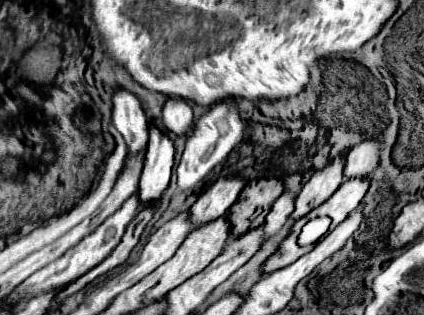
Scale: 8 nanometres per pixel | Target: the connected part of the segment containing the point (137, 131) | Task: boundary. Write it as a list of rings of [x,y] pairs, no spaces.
[[[118,90],[114,94],[114,110],[112,110],[112,126],[122,134],[128,154],[126,160],[140,154],[148,146],[148,122],[142,110],[140,100],[126,92]]]

